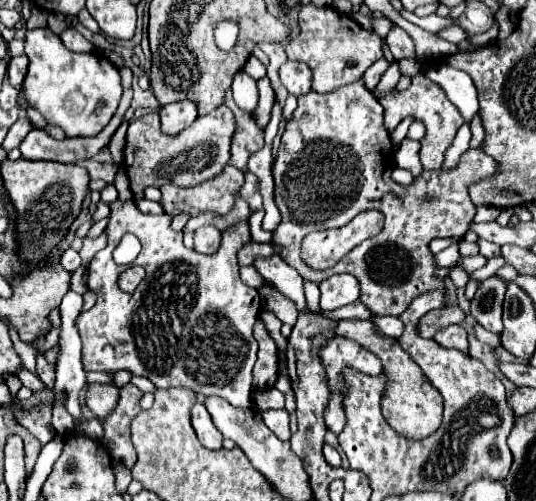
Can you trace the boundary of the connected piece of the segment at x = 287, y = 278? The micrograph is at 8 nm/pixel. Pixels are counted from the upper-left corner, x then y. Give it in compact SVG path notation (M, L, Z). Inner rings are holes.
M273 254L271 258L259 258L253 262L253 268L261 274L265 284L279 290L283 296L295 302L297 312L305 312L305 296L303 296L303 278L293 272L293 268L285 266L283 260Z

